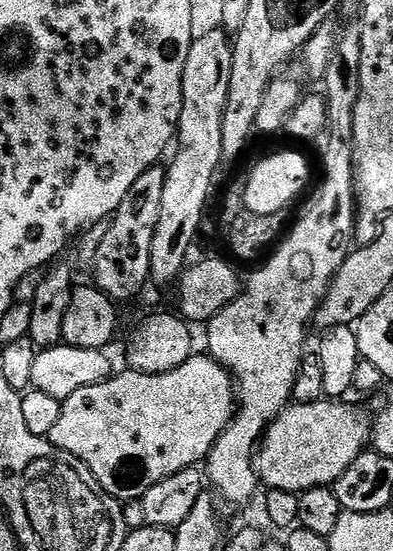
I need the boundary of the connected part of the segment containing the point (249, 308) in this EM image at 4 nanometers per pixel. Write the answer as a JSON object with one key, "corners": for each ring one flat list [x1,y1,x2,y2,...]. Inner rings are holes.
{"corners":[[356,21,347,24,322,80,328,135,322,149,322,169,326,172,322,186,307,203,294,230,292,225,281,244,255,268,259,269,251,275,250,281,248,277,237,299,228,303,228,307,220,310,205,326,209,356,219,361,234,378,236,408,230,426,220,439,216,439,204,462,204,473,209,484,210,481,214,484,213,492,234,505,244,504,253,495,254,488,259,488,254,455,262,434,276,415,291,404,296,375,304,356,306,328,315,320,318,305,346,262,346,254,352,245,356,216,354,117,360,93,362,46,361,24]]}

